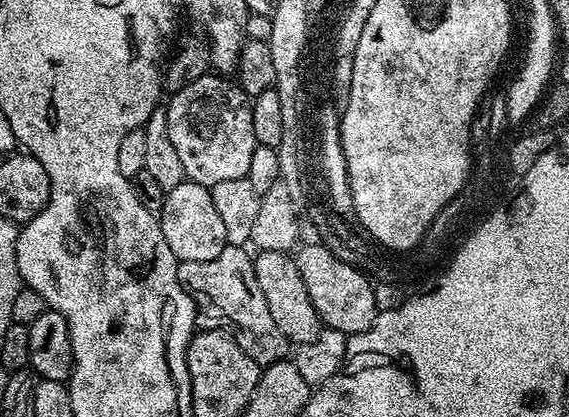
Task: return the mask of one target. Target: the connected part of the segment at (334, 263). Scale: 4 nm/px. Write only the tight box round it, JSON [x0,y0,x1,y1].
[295,243,378,335]

